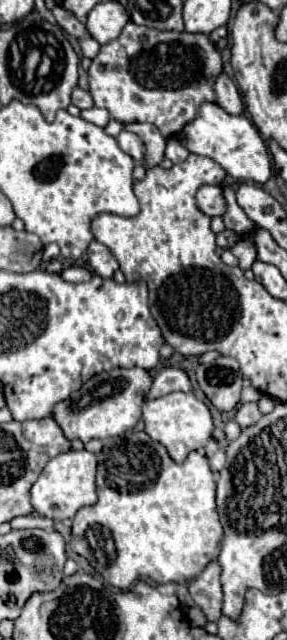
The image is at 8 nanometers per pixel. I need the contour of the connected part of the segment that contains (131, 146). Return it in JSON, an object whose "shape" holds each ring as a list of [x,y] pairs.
{"shape":[[[121,130],[121,134],[117,136],[117,142],[119,142],[119,148],[123,152],[127,152],[129,156],[133,156],[135,162],[139,162],[145,156],[145,144],[143,144],[143,140],[135,132]]]}

